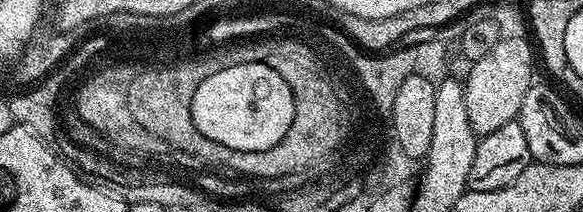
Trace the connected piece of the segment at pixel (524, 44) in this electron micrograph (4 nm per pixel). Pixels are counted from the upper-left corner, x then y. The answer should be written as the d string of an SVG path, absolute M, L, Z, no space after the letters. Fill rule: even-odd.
M501 37L499 44L495 44L495 48L487 52L487 56L476 59L470 65L473 67L470 68L469 75L464 75L467 120L471 122L474 134L490 134L503 128L503 124L518 121L523 108L523 96L527 96L527 88L535 81L535 50L530 39L525 38Z

